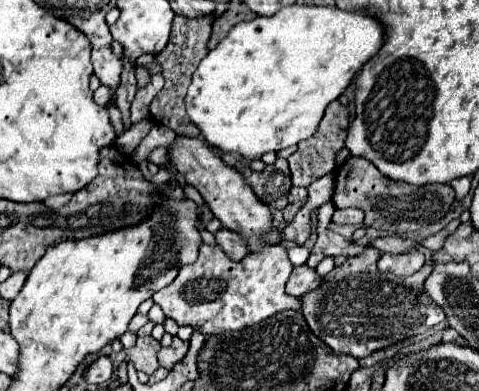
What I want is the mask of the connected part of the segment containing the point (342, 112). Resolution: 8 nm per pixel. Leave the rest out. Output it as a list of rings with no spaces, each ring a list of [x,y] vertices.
[[[337,100],[325,110],[325,116],[317,128],[317,132],[309,138],[297,144],[297,150],[287,158],[289,162],[289,170],[291,170],[291,178],[295,186],[309,186],[311,182],[315,182],[317,178],[331,174],[337,168],[337,154],[343,150],[345,146],[345,136],[347,136],[347,128],[349,128],[349,108],[339,104]]]

